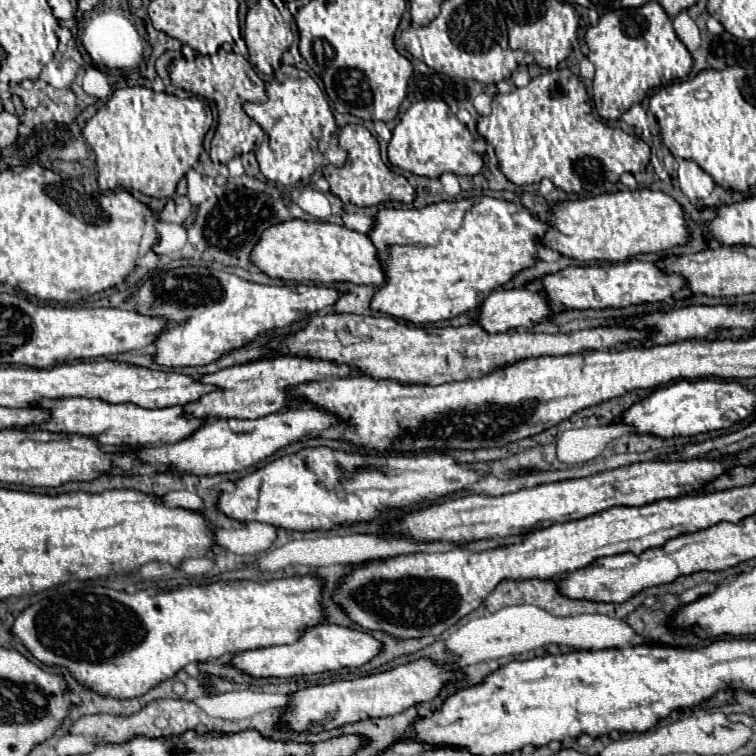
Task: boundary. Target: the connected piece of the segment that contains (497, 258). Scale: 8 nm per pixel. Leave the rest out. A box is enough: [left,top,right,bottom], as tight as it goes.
[371,196,549,324]

